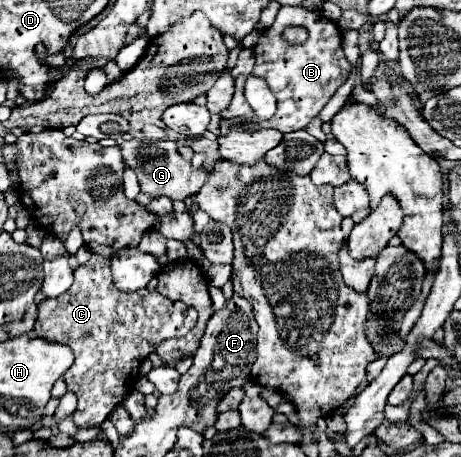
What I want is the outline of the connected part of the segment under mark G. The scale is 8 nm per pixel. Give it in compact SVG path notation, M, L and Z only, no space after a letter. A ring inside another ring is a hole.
M125 140L121 142L121 152L123 160L127 166L135 168L141 190L149 196L167 196L171 200L185 200L187 196L193 196L201 190L201 186L207 180L207 170L203 172L201 168L193 168L191 162L187 162L179 152L175 142L151 142L151 140Z

